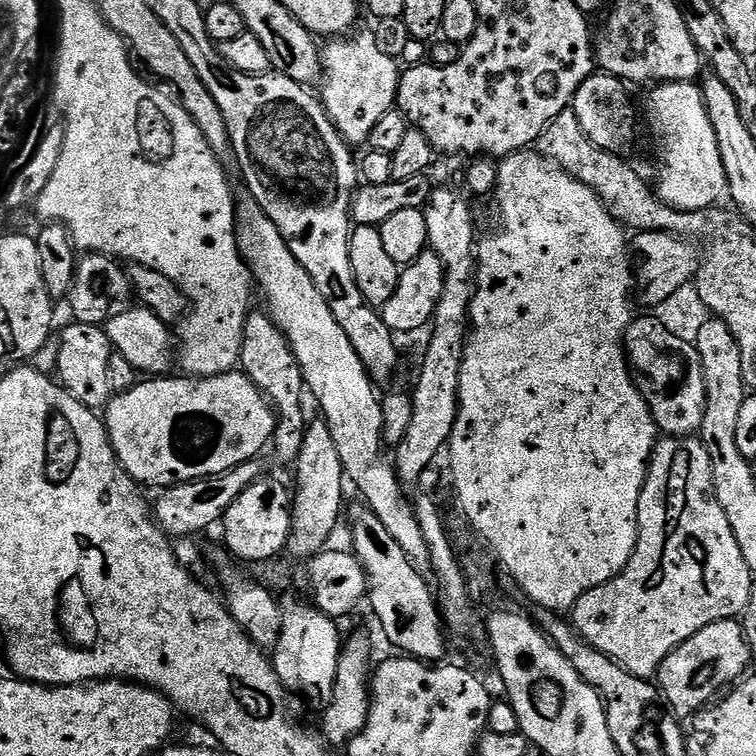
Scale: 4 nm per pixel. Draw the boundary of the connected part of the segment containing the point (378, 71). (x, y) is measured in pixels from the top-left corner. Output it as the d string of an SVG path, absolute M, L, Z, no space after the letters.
M360 32L354 35L332 38L325 43L328 45L323 45L322 83L319 85L318 99L342 139L352 146L364 146L370 138L370 130L374 130L382 114L395 105L402 68L380 49L374 33Z

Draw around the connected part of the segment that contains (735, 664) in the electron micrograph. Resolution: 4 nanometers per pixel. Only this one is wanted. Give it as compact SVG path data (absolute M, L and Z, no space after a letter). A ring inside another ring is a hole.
M739 619L719 620L698 630L698 634L679 644L660 663L658 687L667 707L677 717L692 718L705 706L711 705L729 685L739 681L749 671L751 660L754 660L754 653L748 648L743 623Z

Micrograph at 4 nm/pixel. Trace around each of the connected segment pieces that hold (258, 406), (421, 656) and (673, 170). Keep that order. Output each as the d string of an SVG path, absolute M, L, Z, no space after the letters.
M239 370L223 372L217 376L201 376L196 379L183 378L184 380L168 380L169 378L144 378L135 383L128 392L122 392L113 395L108 401L102 412L104 429L108 432L108 437L112 443L112 448L116 451L116 458L120 465L132 475L133 480L141 486L163 490L170 488L174 484L185 484L188 480L197 480L207 476L217 476L234 466L238 466L247 460L256 460L259 452L269 447L272 439L272 431L276 428L274 419L274 409L271 404L265 400L264 395L257 390L248 376Z
M356 502L346 512L346 520L352 523L351 551L360 559L360 565L368 576L367 603L372 603L372 612L384 631L384 636L400 648L401 653L425 662L440 662L444 656L442 618L432 595L430 584L423 580L421 569L417 568L408 555L390 538L386 526L378 522L378 514L368 509L367 504Z
M670 82L649 87L648 124L656 139L655 195L664 204L683 212L697 212L721 203L728 191L726 170L722 170L722 154L718 154L718 138L714 138L714 126L710 126L710 114L706 114L706 102L700 93L700 84L693 82Z

